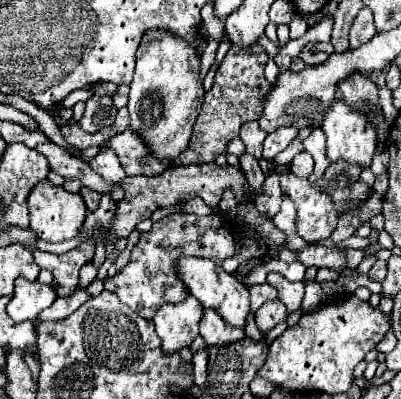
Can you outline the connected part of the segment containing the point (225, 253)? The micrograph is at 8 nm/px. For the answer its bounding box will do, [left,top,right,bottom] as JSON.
[104,212,236,318]

